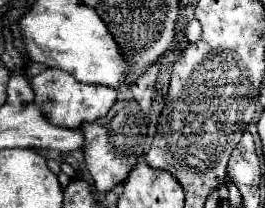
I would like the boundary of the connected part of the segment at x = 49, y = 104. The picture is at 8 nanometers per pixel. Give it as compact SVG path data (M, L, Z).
M48 68L42 74L38 74L32 80L32 90L36 96L36 106L48 116L48 120L66 128L80 128L80 124L84 122L94 122L98 118L104 118L118 100L118 90L114 88L110 90L108 86L82 84L72 74L58 68Z

